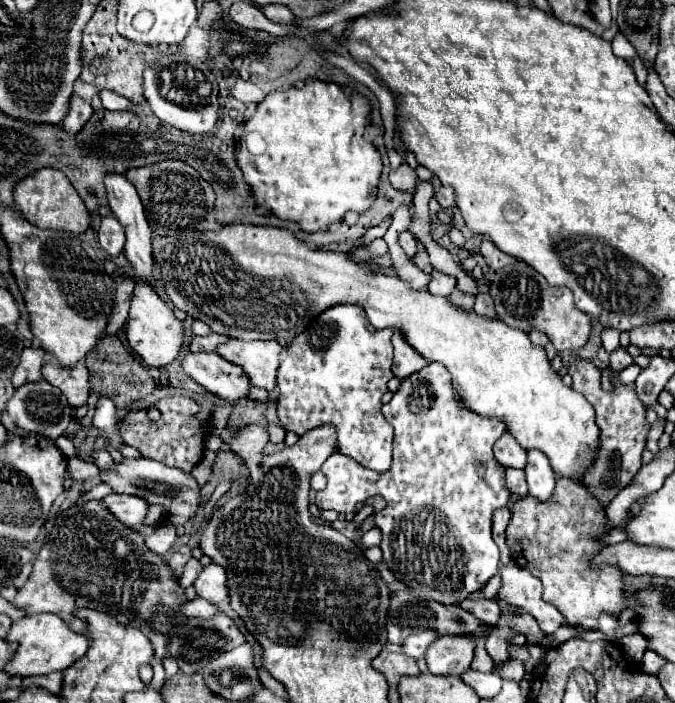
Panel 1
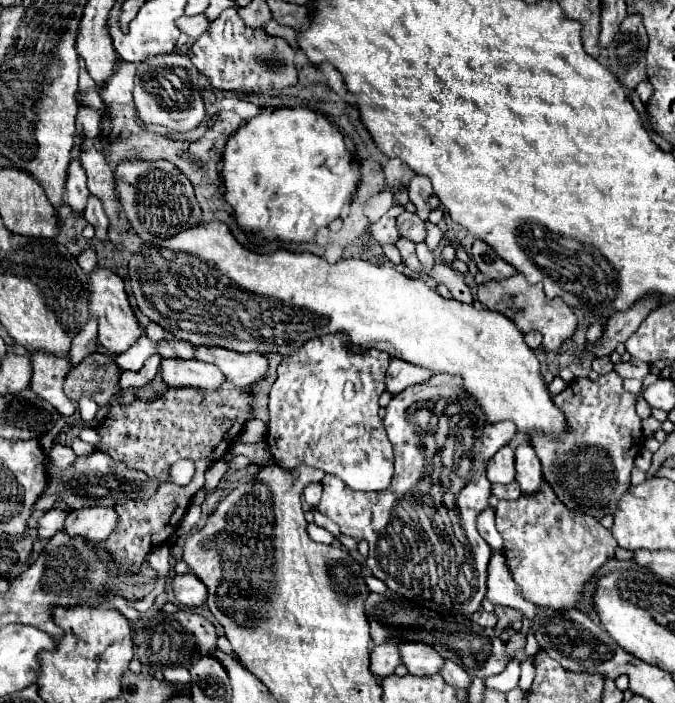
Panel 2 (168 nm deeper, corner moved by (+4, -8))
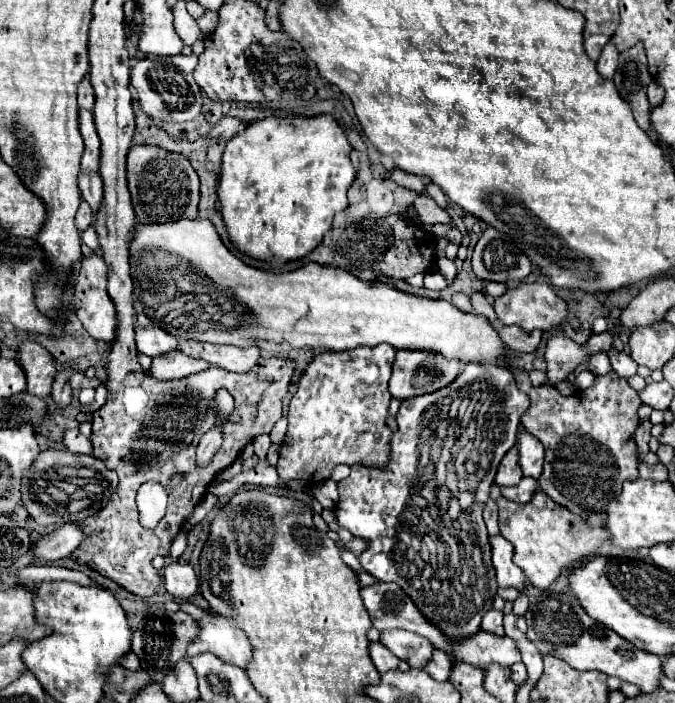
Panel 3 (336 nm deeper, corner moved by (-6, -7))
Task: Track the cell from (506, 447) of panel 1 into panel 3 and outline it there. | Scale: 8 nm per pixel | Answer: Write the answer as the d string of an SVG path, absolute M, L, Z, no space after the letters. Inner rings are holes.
M513 447L513 449L509 449L507 455L503 457L503 461L501 461L499 469L497 469L495 481L497 481L499 485L513 487L513 485L517 485L517 483L521 481L521 477L523 477L523 473L521 473L521 467L519 467L519 453L517 453L517 449Z

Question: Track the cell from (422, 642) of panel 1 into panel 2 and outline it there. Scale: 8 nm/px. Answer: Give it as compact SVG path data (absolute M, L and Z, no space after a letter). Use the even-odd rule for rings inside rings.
M387 642L387 644L375 646L375 648L371 650L371 654L369 654L369 660L371 660L371 672L373 672L377 678L391 676L393 670L397 668L397 664L401 662L399 656L397 656L397 644Z

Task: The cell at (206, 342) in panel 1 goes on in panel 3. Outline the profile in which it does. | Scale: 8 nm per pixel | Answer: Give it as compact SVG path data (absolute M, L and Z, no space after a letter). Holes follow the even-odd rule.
M141 327L141 329L137 329L135 339L137 339L137 351L151 355L151 357L165 355L165 353L179 349L177 337L169 335L161 327L147 327L147 329Z

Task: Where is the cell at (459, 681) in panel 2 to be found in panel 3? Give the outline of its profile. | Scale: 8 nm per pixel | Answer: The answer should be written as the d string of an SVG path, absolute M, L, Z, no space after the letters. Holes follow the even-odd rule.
M435 649L433 657L431 657L429 665L427 665L427 673L429 673L435 681L449 681L453 667L455 667L455 661L453 661L445 651Z

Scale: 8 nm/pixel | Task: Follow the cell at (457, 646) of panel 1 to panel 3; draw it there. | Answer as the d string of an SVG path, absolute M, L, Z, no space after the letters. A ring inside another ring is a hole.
M393 629L393 631L383 631L381 633L381 643L389 647L399 659L407 661L413 669L425 669L433 655L433 645L415 633Z

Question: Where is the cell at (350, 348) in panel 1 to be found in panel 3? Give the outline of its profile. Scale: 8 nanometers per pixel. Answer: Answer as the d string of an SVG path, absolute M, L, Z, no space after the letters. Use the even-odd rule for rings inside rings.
M379 345L375 349L355 349L347 353L319 353L315 355L303 375L299 377L297 391L289 401L287 409L287 435L281 445L277 473L281 479L303 479L307 483L317 483L331 477L333 467L345 465L371 465L381 471L387 469L391 461L391 435L393 431L387 425L387 407L391 393L387 389L391 367L395 359L395 349L391 345Z

